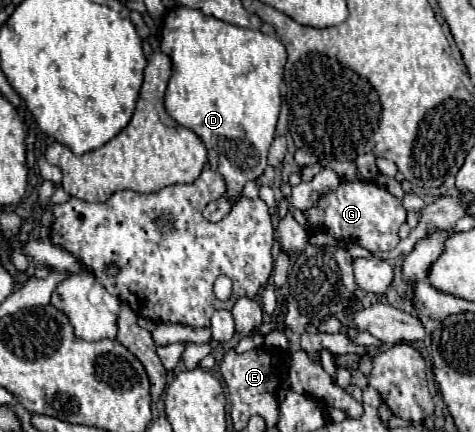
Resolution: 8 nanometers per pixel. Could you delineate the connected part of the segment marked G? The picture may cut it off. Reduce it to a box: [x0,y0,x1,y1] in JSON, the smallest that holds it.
[307,180,405,252]

